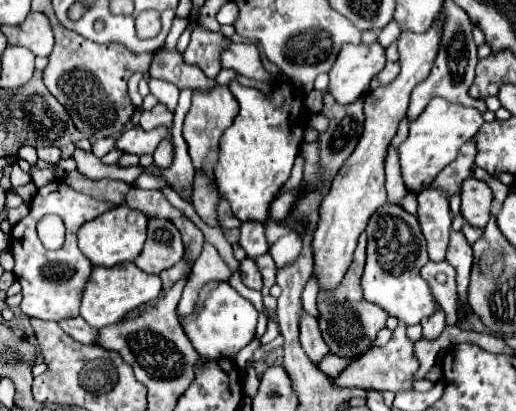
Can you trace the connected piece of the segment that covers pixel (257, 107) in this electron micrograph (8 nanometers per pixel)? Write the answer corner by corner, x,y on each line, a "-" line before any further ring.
232,82
232,94
238,100
240,111
220,139
214,176
220,196
228,200
232,212
242,222
258,220
264,224
272,198
290,176
310,114
302,112
302,94
290,82
276,84
270,96
264,96
256,88

